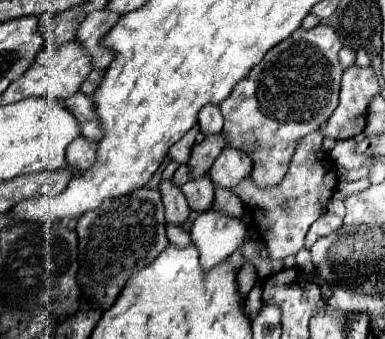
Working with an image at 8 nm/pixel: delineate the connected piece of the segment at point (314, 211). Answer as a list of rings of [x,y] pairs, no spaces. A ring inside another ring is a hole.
[[[318,129],[298,141],[288,171],[278,185],[262,189],[256,187],[252,177],[248,175],[231,189],[252,213],[256,229],[260,231],[260,235],[268,245],[270,259],[286,259],[288,255],[296,255],[304,247],[304,235],[310,229],[310,225],[326,211],[326,203],[332,197],[332,189],[338,183],[338,175],[336,175],[336,163],[322,149],[322,139],[324,133],[322,129]],[[284,199],[290,201],[286,209],[282,207]]]

